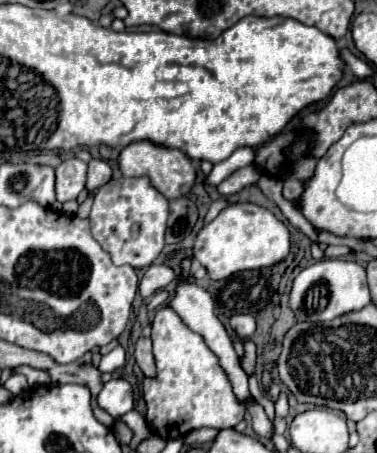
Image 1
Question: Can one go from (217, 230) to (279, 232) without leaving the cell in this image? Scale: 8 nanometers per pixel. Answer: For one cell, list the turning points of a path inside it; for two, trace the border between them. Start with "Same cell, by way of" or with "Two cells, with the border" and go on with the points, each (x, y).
Same cell, by way of (246, 244)

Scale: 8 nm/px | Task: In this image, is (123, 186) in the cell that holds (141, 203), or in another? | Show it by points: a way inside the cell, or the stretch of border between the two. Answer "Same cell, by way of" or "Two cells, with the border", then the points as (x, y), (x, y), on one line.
Same cell, by way of (137, 191)

